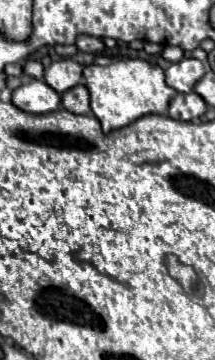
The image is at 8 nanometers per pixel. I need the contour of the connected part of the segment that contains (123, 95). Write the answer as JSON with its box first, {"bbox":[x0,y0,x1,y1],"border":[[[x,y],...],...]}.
{"bbox":[85,58,175,132],"border":[[[141,58],[129,60],[113,60],[107,66],[87,66],[85,68],[85,86],[91,92],[91,110],[99,118],[103,132],[111,132],[123,128],[145,114],[161,114],[165,116],[169,110],[169,102],[175,96],[175,90],[165,84],[165,72],[149,64]]]}

